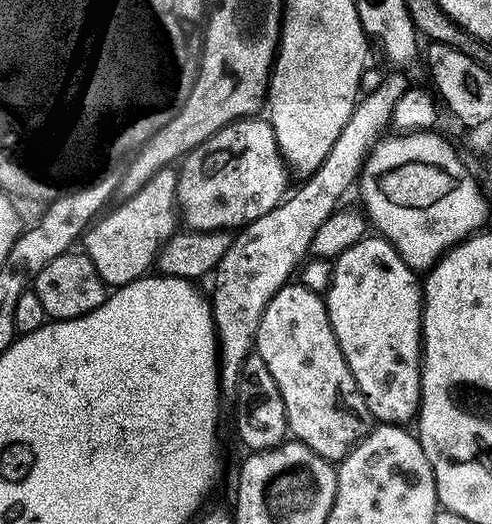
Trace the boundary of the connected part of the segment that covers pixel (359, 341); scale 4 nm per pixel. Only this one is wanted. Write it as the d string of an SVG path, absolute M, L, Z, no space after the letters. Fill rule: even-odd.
M368 234L354 243L335 258L332 266L332 281L326 293L330 326L373 421L381 424L408 426L420 411L424 294L416 276L396 247L379 234Z

